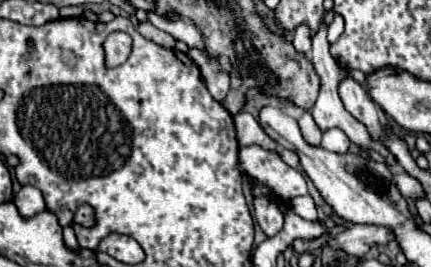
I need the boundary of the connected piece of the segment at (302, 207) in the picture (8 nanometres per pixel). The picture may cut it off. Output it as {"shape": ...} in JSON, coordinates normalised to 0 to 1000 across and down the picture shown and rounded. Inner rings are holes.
{"shape":[[[680,738],[666,753],[675,753],[675,790],[689,798],[694,813],[712,828],[735,828],[735,775],[722,738]]]}

